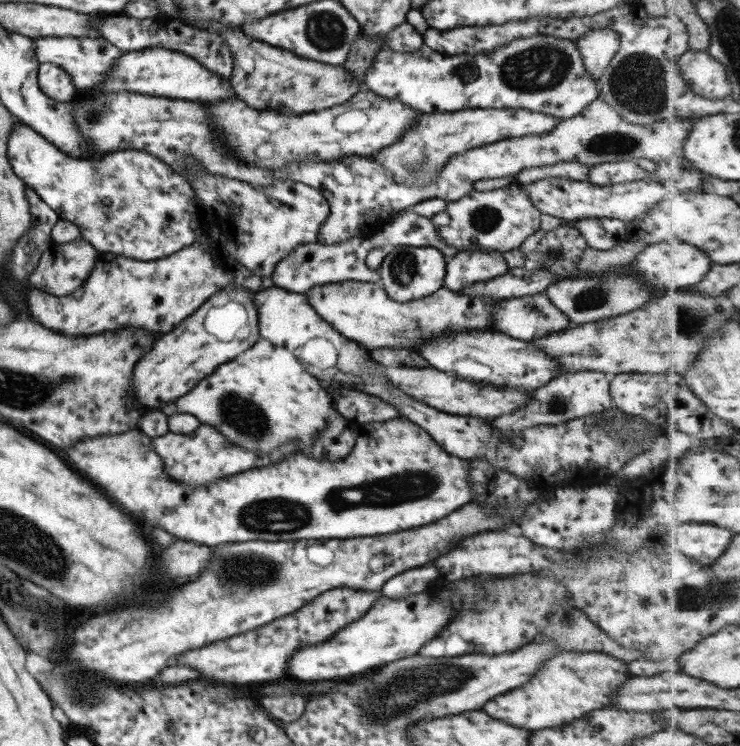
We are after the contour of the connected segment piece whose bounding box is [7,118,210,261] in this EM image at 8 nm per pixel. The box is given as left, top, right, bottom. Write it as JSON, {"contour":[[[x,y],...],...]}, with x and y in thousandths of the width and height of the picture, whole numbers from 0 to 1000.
{"contour":[[[18,160],[9,188],[9,212],[20,236],[43,252],[82,295],[105,303],[107,319],[124,327],[134,339],[158,340],[186,350],[216,347],[261,327],[277,310],[284,291],[280,277],[268,271],[255,244],[219,214],[182,200],[150,202],[128,214],[104,213],[64,192],[42,170]]]}

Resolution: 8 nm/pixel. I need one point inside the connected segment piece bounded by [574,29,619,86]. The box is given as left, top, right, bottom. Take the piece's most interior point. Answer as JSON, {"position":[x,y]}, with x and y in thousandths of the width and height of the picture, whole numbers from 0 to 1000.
{"position":[807,63]}

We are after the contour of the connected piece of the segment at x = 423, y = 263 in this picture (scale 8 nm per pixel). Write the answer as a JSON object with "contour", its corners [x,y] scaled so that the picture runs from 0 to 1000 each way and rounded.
{"contour":[[[542,330],[523,334],[509,363],[514,370],[512,381],[522,395],[534,405],[542,406],[546,401],[564,402],[585,394],[599,385],[601,369],[601,345],[589,332],[581,330],[559,331]]]}

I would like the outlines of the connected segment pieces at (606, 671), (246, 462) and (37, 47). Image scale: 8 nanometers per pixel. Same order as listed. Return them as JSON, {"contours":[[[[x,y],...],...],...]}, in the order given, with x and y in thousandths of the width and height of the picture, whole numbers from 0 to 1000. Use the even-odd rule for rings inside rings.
{"contours":[[[[809,873],[780,877],[761,874],[755,879],[746,879],[724,895],[723,909],[718,909],[712,917],[682,928],[680,933],[669,933],[669,938],[661,938],[653,946],[653,954],[682,971],[699,976],[707,973],[712,979],[766,971],[774,962],[785,962],[796,952],[820,946],[823,933],[827,933],[843,912],[854,906],[847,901],[842,886]]],[[[270,568],[258,582],[234,582],[226,578],[220,583],[207,586],[204,599],[219,619],[223,637],[234,645],[250,646],[253,653],[277,653],[280,646],[291,646],[299,639],[331,633],[336,627],[350,627],[339,619],[339,614],[347,609],[309,594],[281,568]]],[[[50,50],[43,52],[46,62],[46,74],[50,84],[72,86],[81,90],[95,102],[99,115],[115,122],[122,121],[124,115],[135,114],[143,109],[145,97],[150,91],[150,80],[164,75],[166,68],[150,62],[142,52],[124,52],[120,50]]]]}

